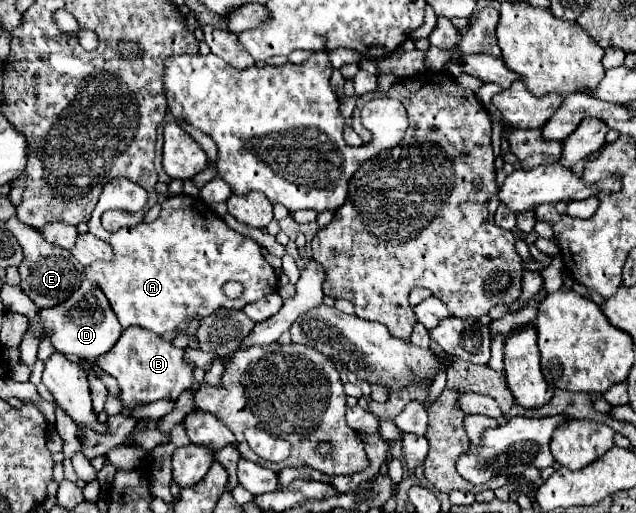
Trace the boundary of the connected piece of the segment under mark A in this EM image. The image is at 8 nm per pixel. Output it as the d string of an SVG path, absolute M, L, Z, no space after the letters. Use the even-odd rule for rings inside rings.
M112 180L104 186L102 196L100 196L90 220L88 220L88 232L94 234L96 238L100 238L102 242L110 244L114 258L108 260L108 262L98 260L98 262L90 264L86 268L86 278L98 282L102 292L106 292L106 298L110 300L112 308L114 308L114 312L116 312L116 316L118 316L118 320L124 328L142 326L142 328L162 336L162 334L174 332L184 320L202 320L218 308L242 310L246 304L256 302L256 300L278 290L278 274L264 260L260 246L252 238L238 234L232 228L228 228L228 224L220 216L216 216L210 206L202 204L200 198L192 198L192 196L186 196L186 194L168 196L162 202L160 216L150 224L140 222L136 226L124 226L116 232L108 232L100 224L100 216L106 210L114 210L114 208L142 210L144 204L146 204L146 190L144 188L140 188L138 184L134 184L130 180ZM228 280L236 280L246 288L246 292L240 300L230 300L230 298L224 296L222 286Z

